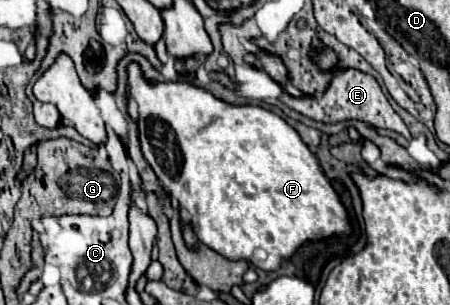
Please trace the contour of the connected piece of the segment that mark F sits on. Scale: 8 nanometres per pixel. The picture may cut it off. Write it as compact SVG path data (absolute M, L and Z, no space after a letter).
M131 61L127 65L127 85L129 85L131 99L137 103L137 127L139 127L139 141L143 147L143 157L147 159L151 169L155 171L157 179L165 187L165 191L179 201L181 209L185 209L189 213L187 217L189 217L199 241L205 243L207 247L219 251L227 259L245 259L263 271L275 271L275 269L279 269L281 261L285 257L291 257L295 253L295 249L299 245L303 245L307 239L325 239L331 235L347 235L351 231L347 211L341 205L329 179L319 169L317 157L307 149L307 145L301 141L297 131L285 119L275 115L273 111L263 109L263 107L255 107L255 105L231 105L231 103L215 97L211 91L197 87L193 83L179 83L179 81L157 83L157 81L151 81L143 75L139 63L135 63L135 61Z

